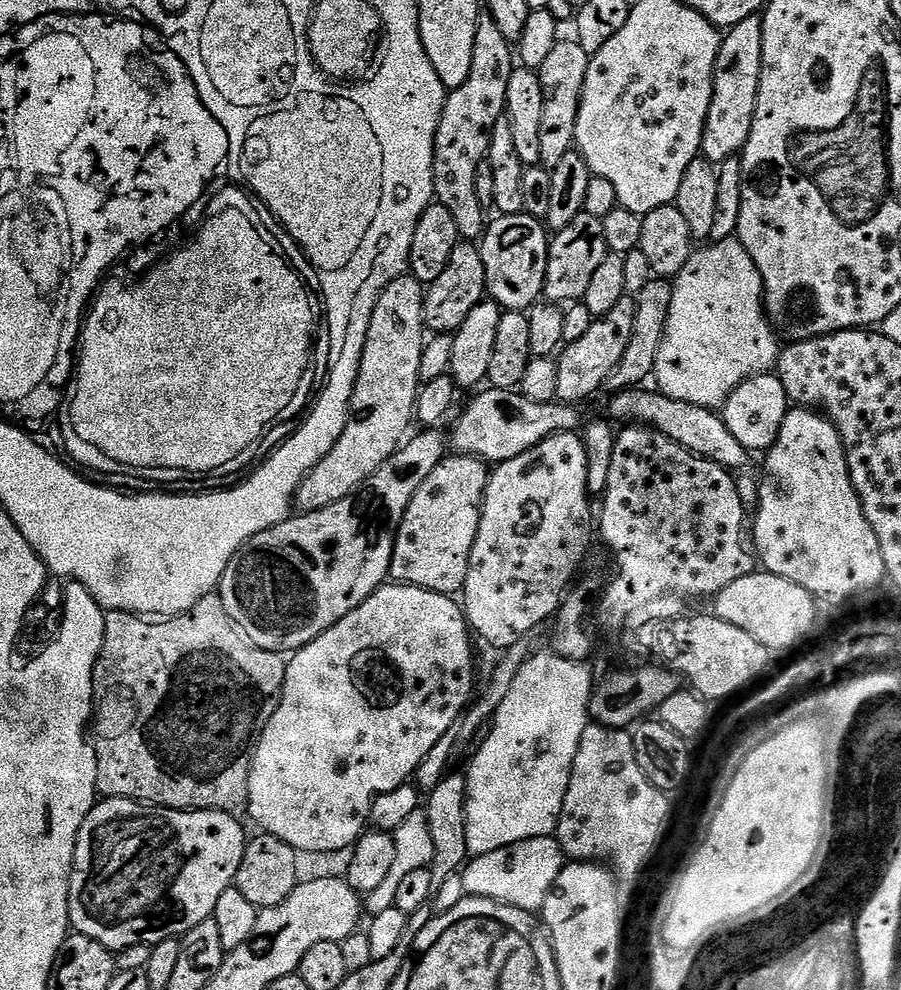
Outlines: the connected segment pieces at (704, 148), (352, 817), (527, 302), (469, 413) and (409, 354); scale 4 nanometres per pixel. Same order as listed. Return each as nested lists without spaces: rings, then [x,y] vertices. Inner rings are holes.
[[[759,15],[746,18],[723,33],[712,75],[712,101],[704,123],[704,137],[700,143],[703,159],[719,165],[724,160],[739,157],[750,138],[754,110],[758,102],[762,62],[763,19]]]
[[[385,582],[374,594],[370,594],[370,598],[366,598],[366,602],[362,602],[353,612],[346,614],[346,618],[330,626],[330,630],[311,640],[305,648],[291,653],[284,679],[284,690],[252,753],[246,812],[252,815],[253,822],[260,827],[257,829],[261,833],[286,842],[300,854],[351,849],[366,831],[366,825],[372,814],[372,803],[376,798],[409,783],[415,777],[422,758],[426,758],[426,754],[430,754],[430,749],[438,746],[440,739],[457,727],[458,721],[469,707],[474,696],[472,683],[476,680],[476,668],[472,665],[471,639],[473,640],[473,637],[470,635],[468,621],[464,619],[463,607],[453,597],[427,592],[409,584]]]
[[[527,214],[497,215],[495,219],[493,224],[491,221],[485,227],[483,237],[478,244],[482,254],[482,266],[486,270],[486,292],[501,309],[524,312],[541,299],[550,236],[541,221]]]
[[[489,387],[488,392],[481,391],[468,404],[468,409],[456,420],[450,432],[450,444],[461,456],[475,456],[477,460],[495,466],[518,454],[526,454],[534,446],[541,444],[559,432],[576,432],[581,427],[581,409],[575,404],[539,404],[530,402],[519,391],[506,388]]]
[[[410,274],[399,276],[380,291],[370,318],[370,330],[366,330],[366,346],[342,438],[334,442],[334,450],[330,450],[318,466],[304,475],[294,501],[301,513],[326,510],[326,506],[355,492],[356,487],[386,462],[386,458],[399,450],[409,435],[408,427],[414,424],[416,415],[416,395],[422,387],[420,367],[426,343],[422,314],[425,291],[425,285],[419,284]]]

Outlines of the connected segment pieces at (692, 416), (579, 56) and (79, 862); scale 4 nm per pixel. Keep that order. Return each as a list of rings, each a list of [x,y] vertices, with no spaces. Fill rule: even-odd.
[[[637,386],[615,393],[611,397],[612,405],[609,406],[607,415],[616,422],[628,420],[624,422],[651,428],[653,432],[670,438],[670,442],[682,446],[690,455],[700,456],[704,460],[720,464],[723,468],[740,470],[747,465],[744,463],[750,458],[750,452],[730,434],[719,411],[694,406],[690,402],[678,402],[659,390],[647,392],[646,389],[647,387]]]
[[[561,39],[550,50],[546,62],[539,68],[542,82],[542,122],[540,124],[539,167],[551,170],[566,158],[566,154],[573,151],[576,142],[576,126],[578,124],[578,110],[582,98],[582,86],[586,82],[586,70],[590,53],[582,50],[575,39]]]
[[[104,798],[101,799],[90,810],[88,817],[82,822],[82,826],[78,830],[76,835],[76,853],[72,859],[72,872],[68,875],[68,923],[79,935],[90,938],[94,942],[98,942],[102,946],[106,946],[108,951],[115,954],[121,952],[123,948],[129,948],[130,946],[142,946],[147,944],[149,946],[162,942],[163,940],[174,940],[184,936],[190,930],[194,930],[194,926],[198,926],[198,922],[206,922],[213,919],[216,914],[216,907],[218,906],[218,898],[222,898],[222,894],[226,894],[226,890],[233,887],[236,875],[238,874],[238,866],[242,866],[242,858],[244,857],[244,849],[246,847],[246,835],[244,836],[244,828],[236,821],[237,817],[230,812],[211,812],[210,810],[202,810],[197,812],[195,810],[181,810],[178,808],[157,808],[155,806],[149,806],[141,804],[135,800],[121,800],[119,798]]]

